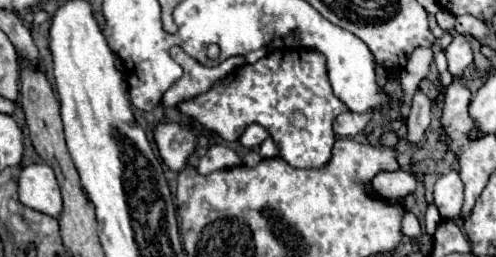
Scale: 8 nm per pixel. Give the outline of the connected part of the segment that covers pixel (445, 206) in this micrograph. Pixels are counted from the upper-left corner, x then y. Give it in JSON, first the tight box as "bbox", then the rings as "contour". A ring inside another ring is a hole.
{"bbox":[434,171,464,219],"contour":[[[450,171],[438,177],[434,185],[434,205],[438,207],[440,215],[444,219],[458,217],[462,209],[462,201],[464,201],[464,183],[458,171]]]}

